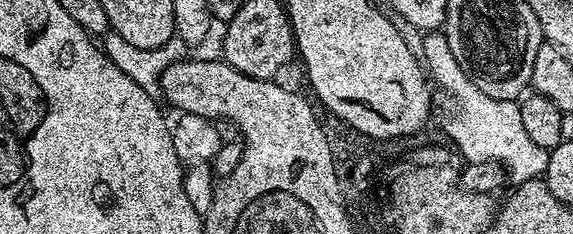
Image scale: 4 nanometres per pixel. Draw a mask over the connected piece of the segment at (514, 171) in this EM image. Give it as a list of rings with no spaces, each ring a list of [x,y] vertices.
[[[429,31],[424,34],[423,55],[423,65],[432,84],[436,88],[438,85],[453,100],[453,110],[445,121],[445,133],[453,140],[452,148],[466,162],[488,161],[500,165],[510,182],[520,183],[540,178],[544,174],[549,154],[527,135],[523,119],[519,119],[520,104],[517,101],[500,101],[491,99],[491,95],[483,95],[483,91],[479,91],[479,87],[471,83],[459,63],[455,63],[451,55],[451,43],[447,43],[444,32]]]

